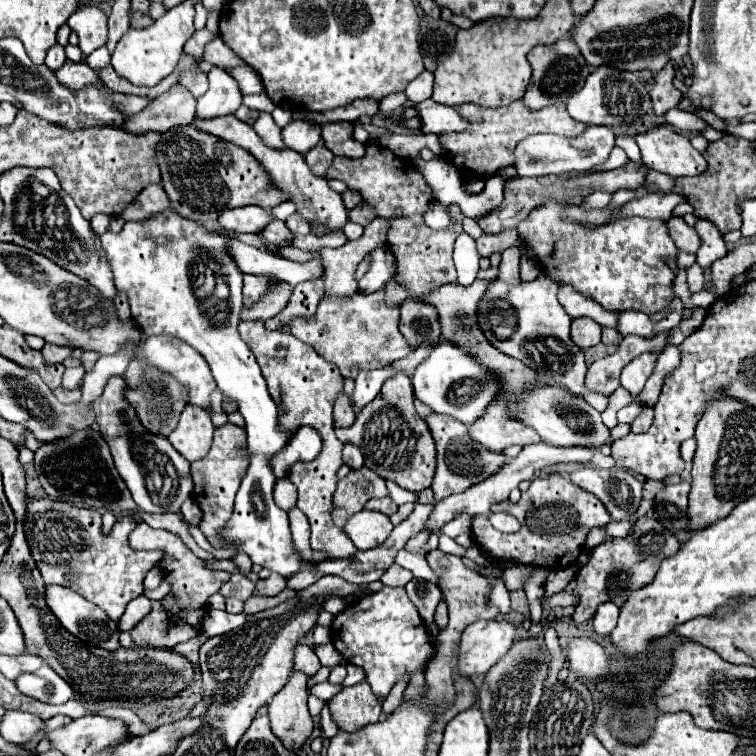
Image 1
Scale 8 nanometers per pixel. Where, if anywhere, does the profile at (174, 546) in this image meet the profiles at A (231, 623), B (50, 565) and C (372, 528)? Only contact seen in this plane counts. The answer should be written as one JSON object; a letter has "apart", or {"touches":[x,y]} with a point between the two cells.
{"A":{"touches":[203,621]},"B":{"touches":[141,549]},"C":"apart"}

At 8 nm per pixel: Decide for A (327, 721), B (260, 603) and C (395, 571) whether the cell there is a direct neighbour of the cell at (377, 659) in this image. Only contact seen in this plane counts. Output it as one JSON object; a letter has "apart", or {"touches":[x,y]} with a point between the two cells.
{"A":"apart","B":"apart","C":{"touches":[394,586]}}

